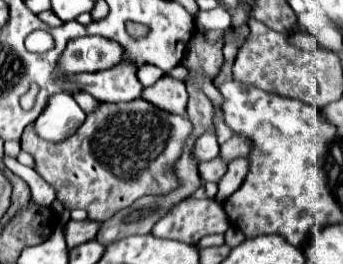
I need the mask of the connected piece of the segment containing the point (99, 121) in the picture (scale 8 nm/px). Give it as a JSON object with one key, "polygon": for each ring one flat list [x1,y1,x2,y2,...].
{"polygon":[[135,99,129,103,101,103,97,111,87,115,79,131,61,143,47,143,39,139,33,125,29,125,21,137,21,149,35,157,35,171,57,189,57,199,67,209,85,209,93,221,107,221,139,197,165,195,179,185,175,179,175,161,179,159,189,133,191,123,187,117,161,111,143,99]]}

